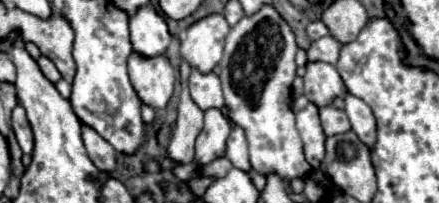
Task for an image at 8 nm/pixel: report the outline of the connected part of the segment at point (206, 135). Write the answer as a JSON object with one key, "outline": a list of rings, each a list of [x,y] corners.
{"outline":[[[209,109],[205,113],[205,125],[195,141],[195,161],[207,165],[219,157],[225,157],[225,141],[229,137],[231,125],[219,109]]]}

